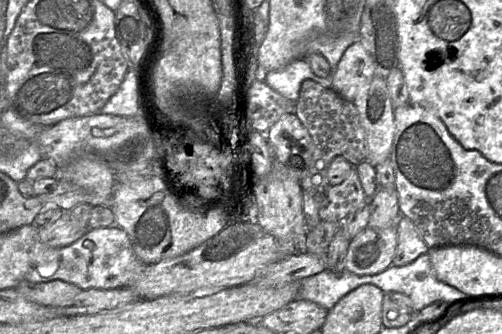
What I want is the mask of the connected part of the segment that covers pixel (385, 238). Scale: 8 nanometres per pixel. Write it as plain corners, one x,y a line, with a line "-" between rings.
366,227
351,239
345,259
345,270
356,275
375,275
392,263
397,247
397,227

